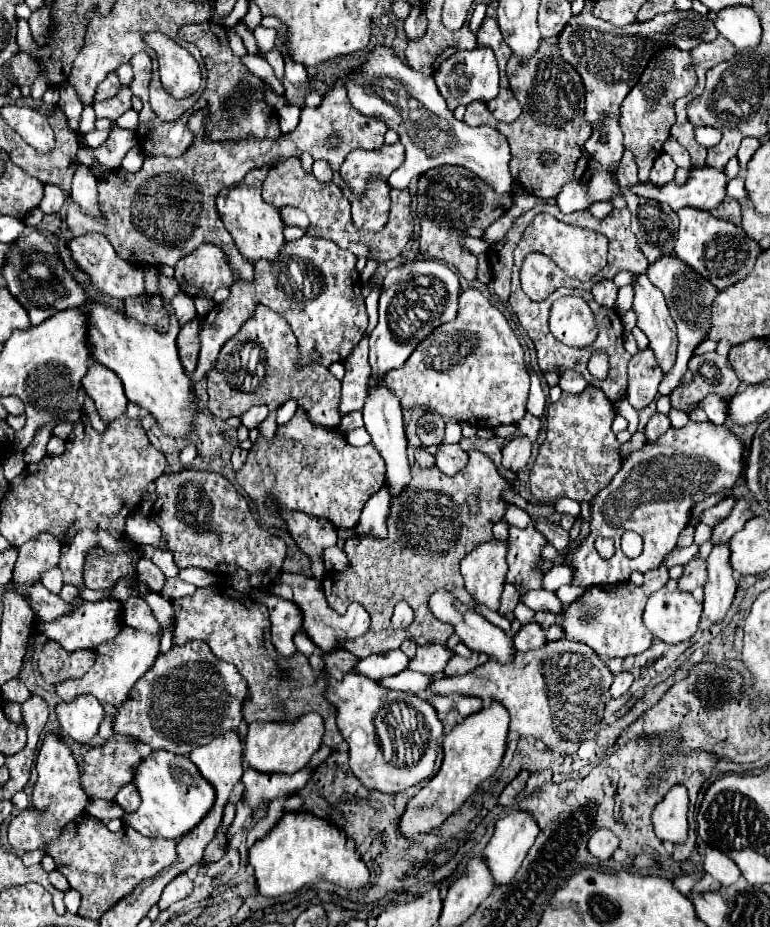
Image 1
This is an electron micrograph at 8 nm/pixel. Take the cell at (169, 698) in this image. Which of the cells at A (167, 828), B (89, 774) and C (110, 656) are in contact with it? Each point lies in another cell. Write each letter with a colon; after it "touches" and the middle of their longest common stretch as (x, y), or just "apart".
A: touches (171, 752)
B: touches (125, 738)
C: touches (137, 680)

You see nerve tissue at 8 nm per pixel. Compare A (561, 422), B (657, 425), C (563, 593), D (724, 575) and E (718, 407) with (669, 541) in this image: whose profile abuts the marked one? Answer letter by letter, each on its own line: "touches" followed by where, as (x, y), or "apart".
A: touches (609, 481)
B: touches (659, 436)
C: touches (579, 585)
D: apart
E: touches (714, 424)

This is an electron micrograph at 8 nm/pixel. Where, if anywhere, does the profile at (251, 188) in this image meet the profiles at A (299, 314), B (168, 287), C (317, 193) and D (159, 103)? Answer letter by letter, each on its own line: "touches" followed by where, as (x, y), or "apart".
A: touches (269, 258)
B: apart
C: touches (261, 194)
D: apart

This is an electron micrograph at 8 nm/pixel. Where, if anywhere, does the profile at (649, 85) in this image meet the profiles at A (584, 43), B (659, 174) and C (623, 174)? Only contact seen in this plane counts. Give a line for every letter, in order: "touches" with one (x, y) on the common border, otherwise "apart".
A: touches (637, 82)
B: touches (652, 165)
C: touches (635, 162)

